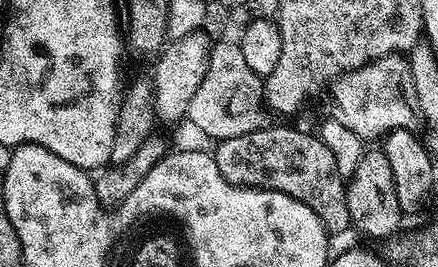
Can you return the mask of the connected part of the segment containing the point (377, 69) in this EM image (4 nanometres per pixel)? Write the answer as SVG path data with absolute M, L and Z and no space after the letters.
M401 54L379 56L342 72L332 81L332 88L333 100L337 103L336 115L363 142L373 142L369 140L376 136L388 137L408 125L405 123L417 104L413 72L409 69L408 59Z

